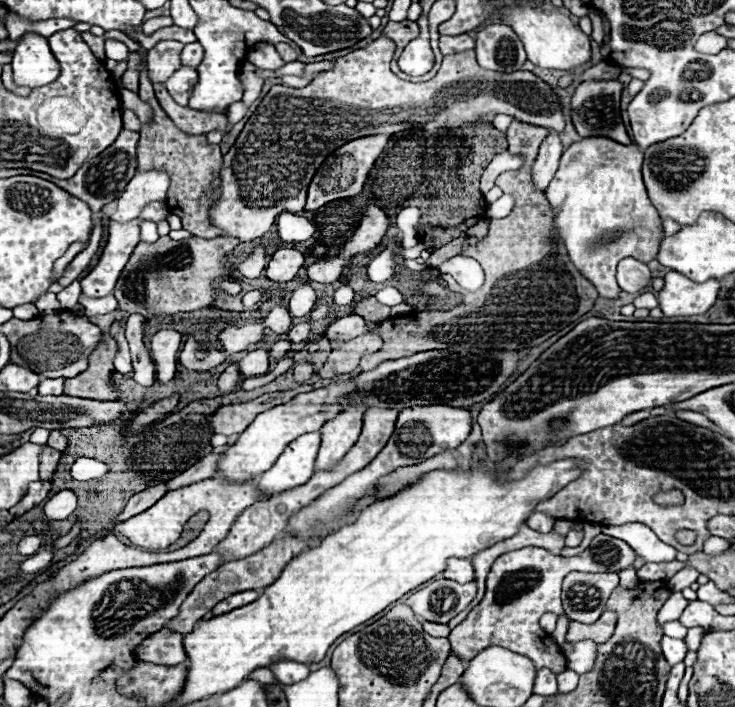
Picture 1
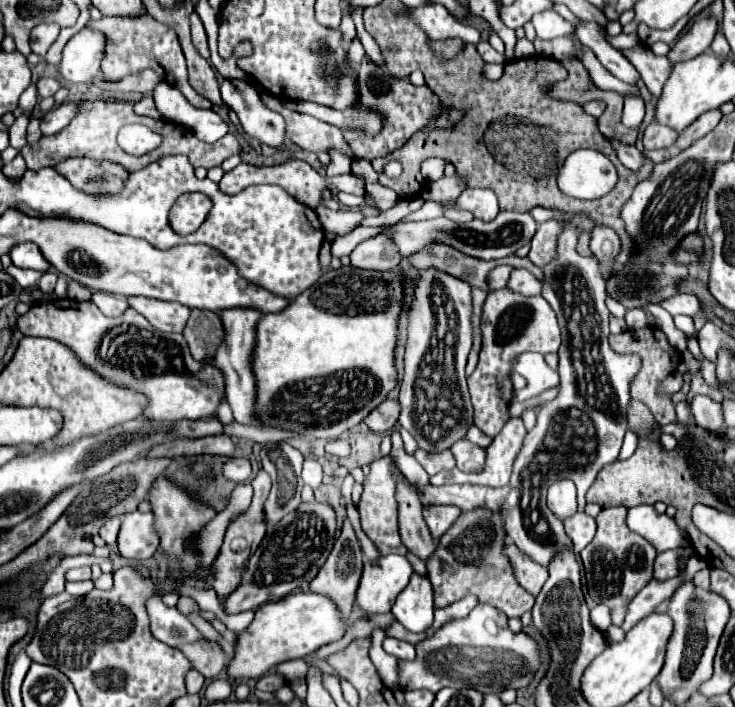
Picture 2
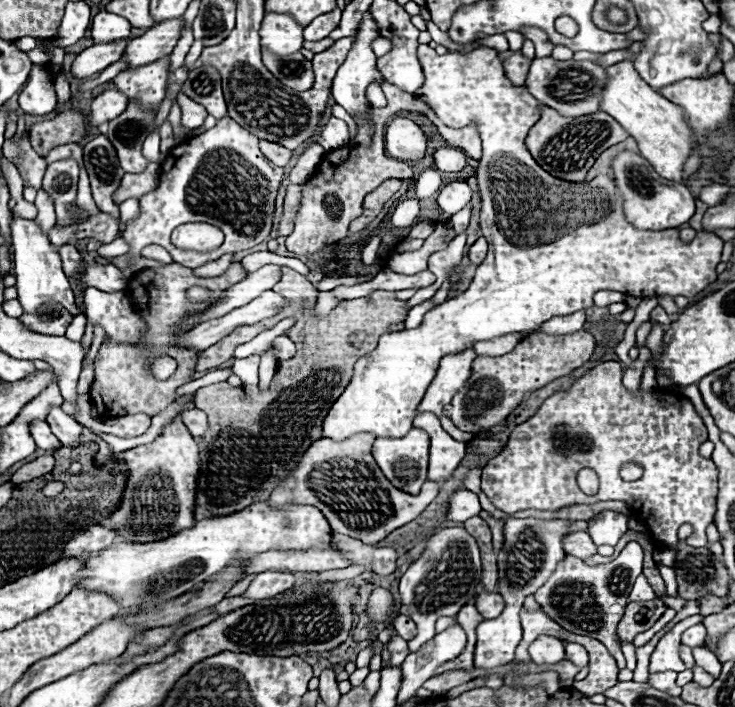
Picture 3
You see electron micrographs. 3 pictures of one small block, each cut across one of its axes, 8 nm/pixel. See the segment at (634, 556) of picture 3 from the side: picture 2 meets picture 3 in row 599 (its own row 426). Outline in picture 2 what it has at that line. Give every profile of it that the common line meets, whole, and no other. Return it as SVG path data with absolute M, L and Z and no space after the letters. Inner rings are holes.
M566 226L558 236L556 246L556 258L548 262L542 272L542 298L552 306L552 310L558 316L558 324L562 330L562 346L560 346L560 392L554 400L542 402L536 408L538 422L534 430L528 432L524 448L514 464L514 472L510 478L510 486L504 488L488 488L488 486L476 486L476 484L462 484L462 486L432 486L428 484L422 492L422 504L452 504L460 510L476 510L486 508L490 512L502 514L506 536L534 562L540 566L548 566L552 558L562 552L564 548L572 548L570 538L564 532L564 526L550 510L546 508L546 490L552 482L558 478L574 478L576 488L582 488L582 494L588 492L588 488L594 484L598 472L614 462L618 458L624 434L628 430L628 416L626 408L630 402L630 386L640 372L642 358L638 354L618 354L610 348L608 336L610 336L610 310L606 308L606 290L604 290L604 278L600 274L600 264L594 256L584 258L576 252L576 240L578 230L574 226Z

